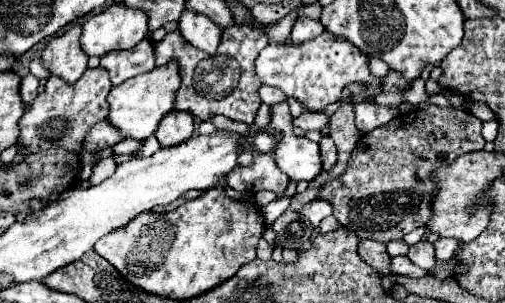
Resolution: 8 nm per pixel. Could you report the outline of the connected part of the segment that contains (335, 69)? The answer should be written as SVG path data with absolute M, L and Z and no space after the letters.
M323 32L315 40L309 40L301 46L265 46L257 56L255 68L263 84L277 86L287 96L295 96L297 100L307 104L311 112L321 112L327 104L337 102L341 98L341 90L349 82L367 84L369 90L365 92L365 96L375 96L381 92L381 80L371 76L365 54L361 54L353 44L333 38L329 32Z

